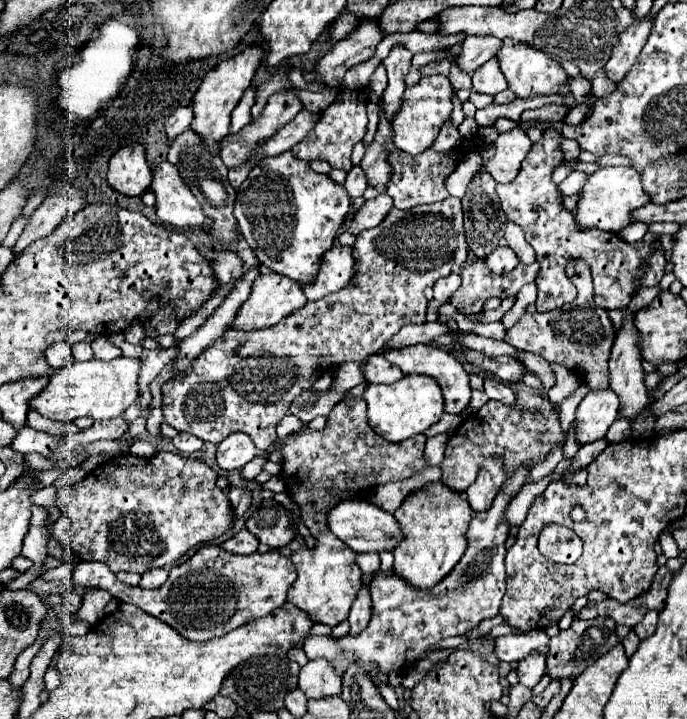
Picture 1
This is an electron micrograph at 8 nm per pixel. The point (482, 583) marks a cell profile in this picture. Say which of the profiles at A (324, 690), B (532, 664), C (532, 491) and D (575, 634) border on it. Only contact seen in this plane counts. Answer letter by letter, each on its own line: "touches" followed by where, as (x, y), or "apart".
A: touches (329, 663)
B: apart
C: touches (507, 504)
D: apart

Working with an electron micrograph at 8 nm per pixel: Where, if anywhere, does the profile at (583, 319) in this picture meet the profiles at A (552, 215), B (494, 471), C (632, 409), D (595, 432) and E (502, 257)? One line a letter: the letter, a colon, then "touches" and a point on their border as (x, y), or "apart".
A: touches (590, 276)
B: apart
C: touches (609, 358)
D: touches (599, 389)
E: apart

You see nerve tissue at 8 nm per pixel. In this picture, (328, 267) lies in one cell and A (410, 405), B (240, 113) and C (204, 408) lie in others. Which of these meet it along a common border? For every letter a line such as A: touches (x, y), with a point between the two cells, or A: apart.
A: apart
B: apart
C: touches (345, 284)

